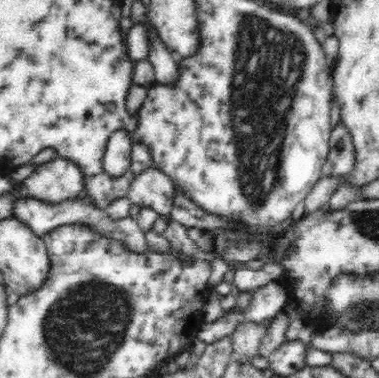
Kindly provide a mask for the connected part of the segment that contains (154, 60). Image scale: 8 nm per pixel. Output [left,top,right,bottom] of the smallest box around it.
[141,16,178,83]

